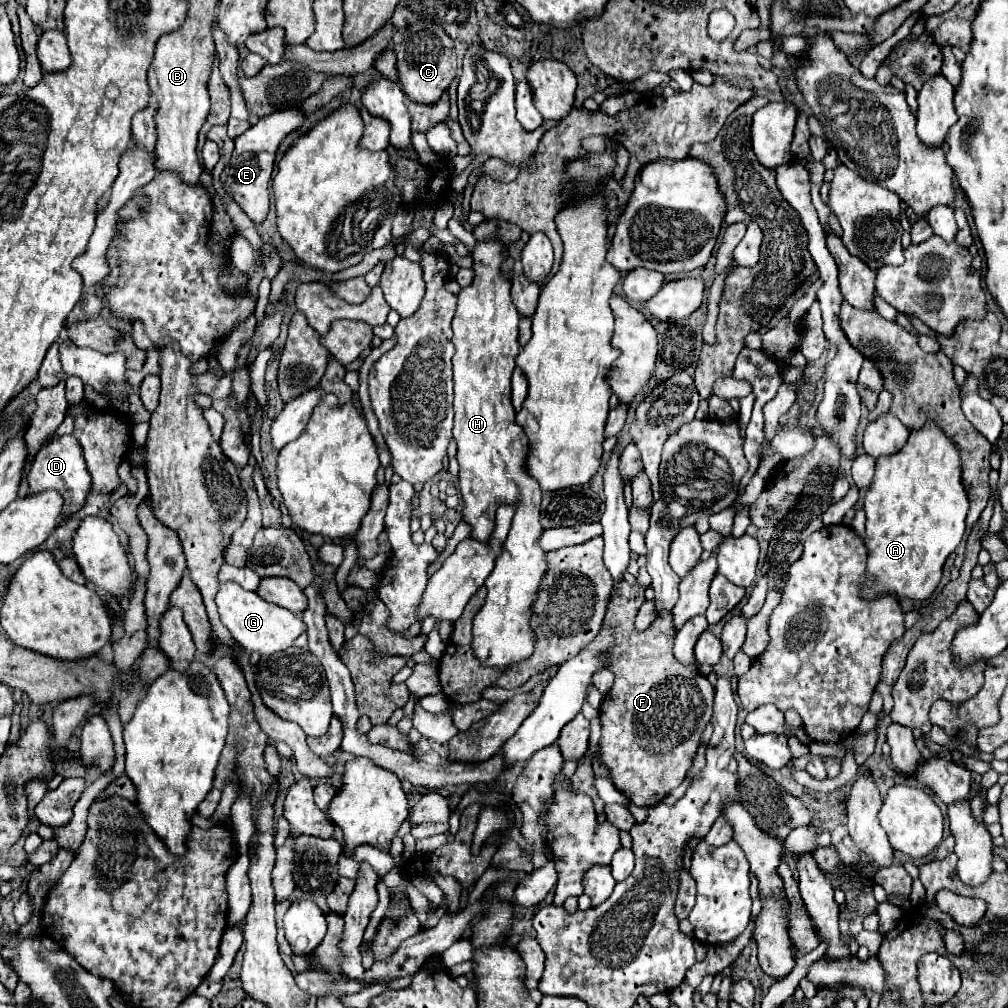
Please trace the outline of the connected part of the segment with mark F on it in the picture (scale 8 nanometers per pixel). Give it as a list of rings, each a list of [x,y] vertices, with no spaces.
[[[620,582],[610,594],[610,602],[604,614],[604,624],[612,626],[616,642],[608,650],[606,668],[616,676],[614,686],[606,694],[600,708],[602,738],[600,738],[600,758],[610,768],[614,786],[636,806],[656,806],[670,790],[682,784],[688,772],[688,758],[696,752],[702,732],[712,718],[714,688],[696,668],[680,664],[672,654],[672,614],[660,616],[652,622],[646,632],[634,632],[632,622],[636,608],[644,604],[646,586]]]

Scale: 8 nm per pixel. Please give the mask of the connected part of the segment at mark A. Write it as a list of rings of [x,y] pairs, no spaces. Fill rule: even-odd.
[[[936,422],[912,430],[904,448],[896,454],[878,458],[876,478],[864,500],[864,544],[868,548],[864,598],[888,592],[914,600],[928,598],[942,578],[946,558],[962,542],[968,510],[970,502],[962,484],[960,448]]]

